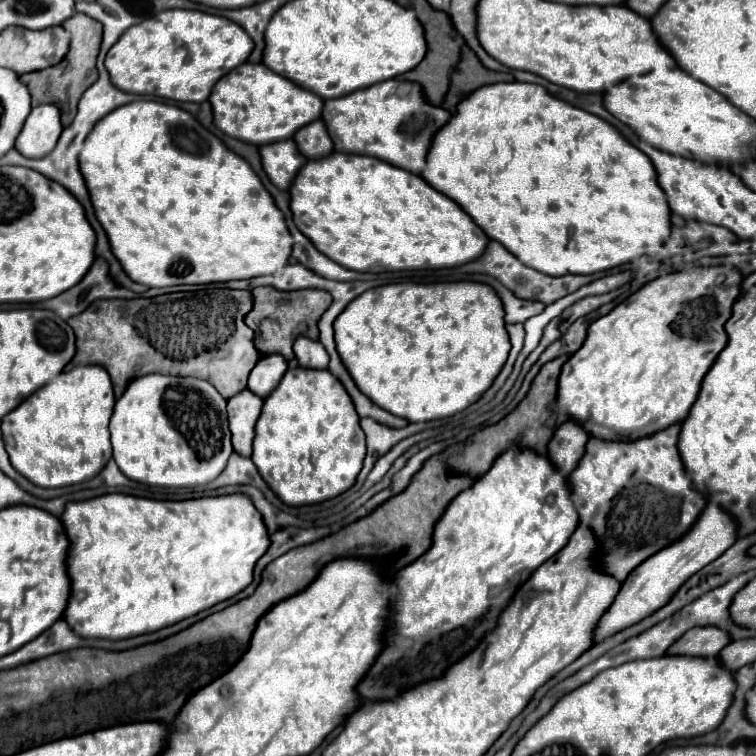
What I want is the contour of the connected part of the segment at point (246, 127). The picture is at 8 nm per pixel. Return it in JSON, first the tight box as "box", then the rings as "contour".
{"box":[210,63,324,145],"contour":[[[244,63],[224,75],[210,95],[214,125],[230,137],[252,145],[266,145],[272,141],[292,139],[296,129],[308,125],[308,121],[320,119],[324,101],[316,93],[302,89],[286,77],[272,73],[266,65]]]}

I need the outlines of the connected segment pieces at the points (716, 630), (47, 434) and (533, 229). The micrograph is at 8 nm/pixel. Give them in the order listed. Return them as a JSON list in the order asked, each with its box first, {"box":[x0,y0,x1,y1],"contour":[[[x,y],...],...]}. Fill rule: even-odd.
[{"box":[666,627,730,657],"contour":[[[694,627],[684,633],[666,653],[668,655],[700,655],[700,657],[716,657],[724,645],[728,645],[730,633],[720,627]]]},{"box":[2,365,116,487],"contour":[[[86,365],[86,367],[74,367],[70,371],[62,371],[54,381],[32,393],[12,413],[2,417],[2,437],[12,467],[18,473],[24,473],[24,477],[28,477],[38,487],[68,487],[94,479],[112,459],[108,421],[114,403],[116,399],[114,399],[112,383],[104,367]]]},{"box":[422,81,670,275],"contour":[[[514,81],[514,83],[484,85],[476,89],[472,95],[468,95],[458,105],[456,115],[444,125],[444,129],[440,129],[440,133],[436,133],[426,159],[426,169],[422,171],[422,179],[428,185],[432,185],[436,191],[456,201],[490,239],[500,241],[512,255],[520,257],[524,265],[532,269],[540,269],[542,273],[548,273],[548,275],[568,275],[568,273],[592,275],[592,273],[614,269],[618,265],[626,265],[642,255],[656,253],[664,245],[670,233],[670,209],[668,209],[664,191],[656,181],[656,171],[652,161],[644,153],[640,153],[640,149],[628,143],[620,135],[620,131],[610,123],[606,123],[604,119],[552,97],[542,85],[534,85],[534,83]]]}]

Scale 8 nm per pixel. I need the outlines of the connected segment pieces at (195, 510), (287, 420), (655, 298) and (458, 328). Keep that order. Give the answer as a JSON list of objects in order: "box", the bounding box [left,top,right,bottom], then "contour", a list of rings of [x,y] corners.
[{"box":[60,493,270,641],"contour":[[[110,493],[68,503],[60,521],[70,541],[66,567],[72,581],[64,619],[76,635],[88,639],[120,641],[154,633],[234,597],[252,583],[254,565],[270,547],[262,515],[246,495],[154,501]]]},{"box":[252,367,366,507],"contour":[[[304,367],[288,369],[280,385],[264,401],[262,415],[256,423],[252,461],[260,469],[260,475],[264,477],[268,487],[280,497],[282,503],[290,507],[302,507],[334,499],[354,485],[362,469],[366,443],[358,419],[360,417],[352,405],[352,399],[330,371],[316,371]]]},{"box":[556,267,742,441],"contour":[[[700,267],[646,283],[588,327],[584,345],[562,367],[556,397],[558,409],[582,425],[590,437],[600,437],[602,441],[636,441],[684,421],[704,375],[726,347],[724,323],[732,315],[740,283],[742,275],[732,267]]]},{"box":[334,281,510,423],"contour":[[[472,281],[432,285],[392,283],[370,289],[348,303],[340,317],[336,317],[334,339],[358,389],[380,409],[402,417],[408,423],[452,417],[476,403],[502,371],[510,351],[502,301],[492,287]]]}]

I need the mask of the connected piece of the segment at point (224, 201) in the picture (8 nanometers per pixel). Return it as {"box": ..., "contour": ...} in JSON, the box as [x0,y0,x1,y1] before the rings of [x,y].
{"box":[80,101,292,287],"contour":[[[134,101],[128,105],[122,105],[102,117],[90,135],[84,141],[84,149],[80,151],[80,171],[86,179],[86,187],[90,191],[92,205],[96,209],[96,217],[102,223],[110,245],[112,253],[118,257],[122,263],[124,271],[128,277],[136,283],[148,285],[148,287],[168,287],[168,285],[188,285],[188,283],[224,283],[232,279],[252,279],[268,273],[276,273],[276,269],[282,269],[292,253],[292,235],[288,227],[284,225],[284,215],[280,209],[276,209],[276,203],[272,201],[272,195],[266,191],[262,185],[260,177],[254,173],[250,163],[230,151],[214,133],[210,133],[194,115],[188,111],[176,107],[176,105],[166,105],[160,101]]]}

